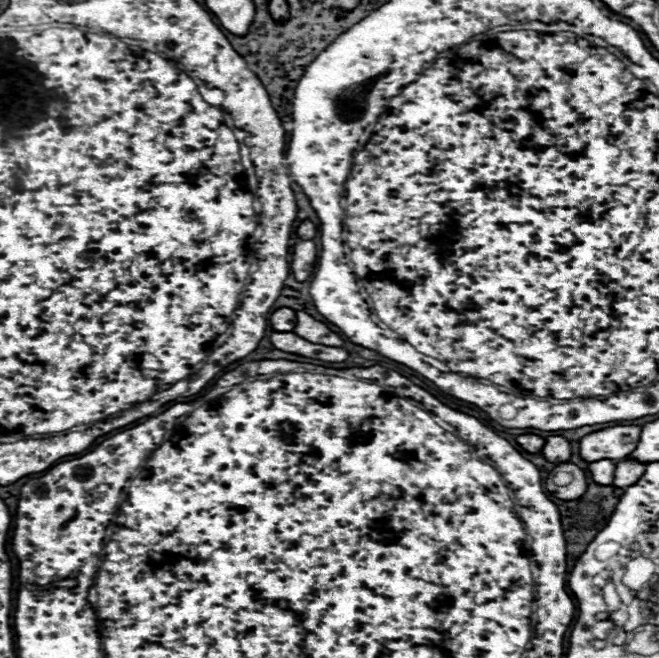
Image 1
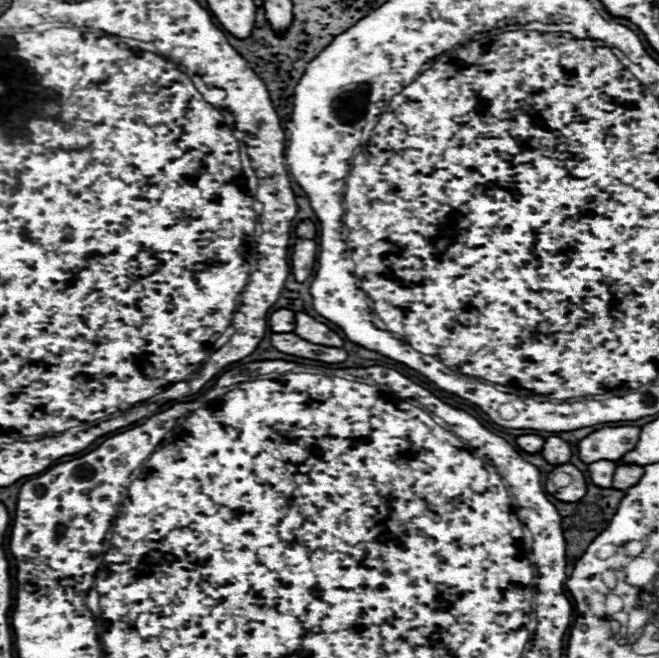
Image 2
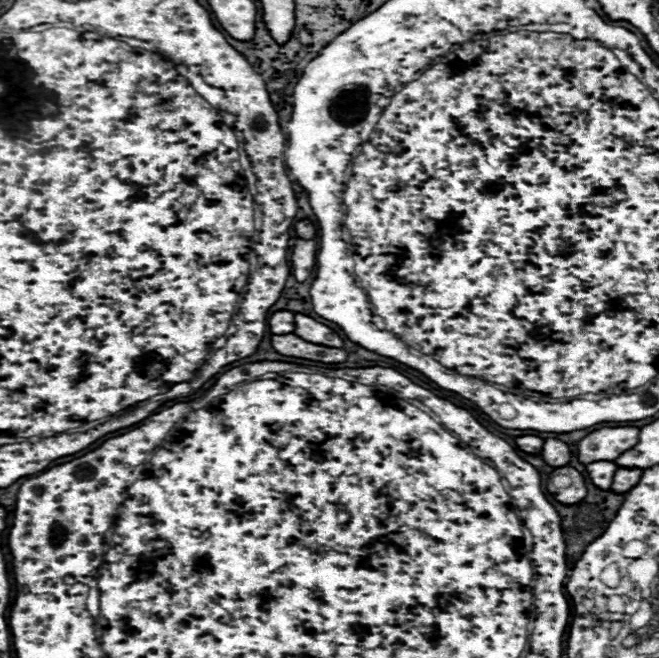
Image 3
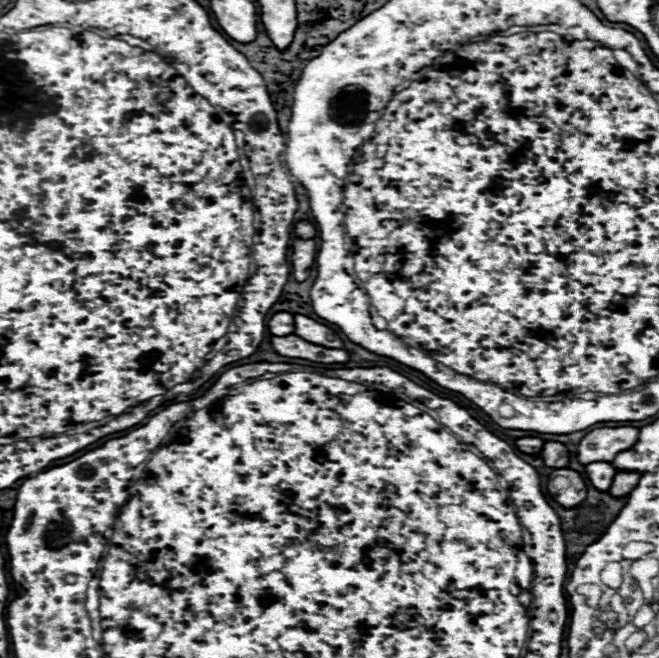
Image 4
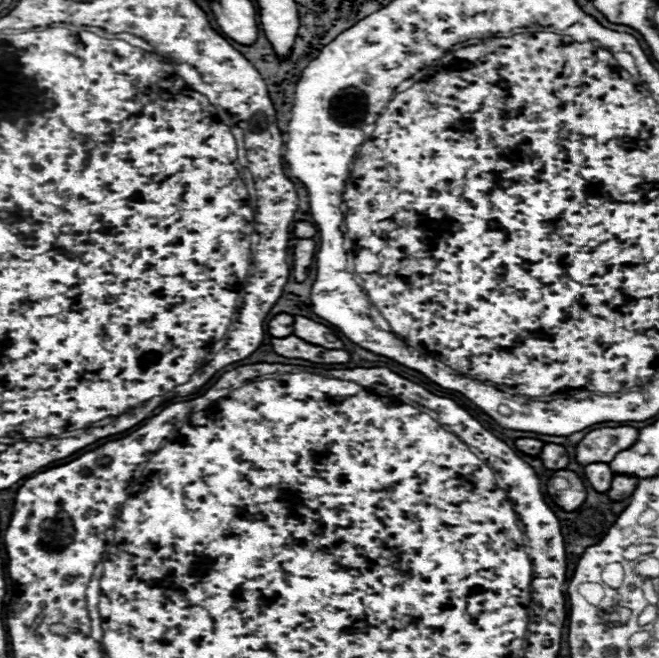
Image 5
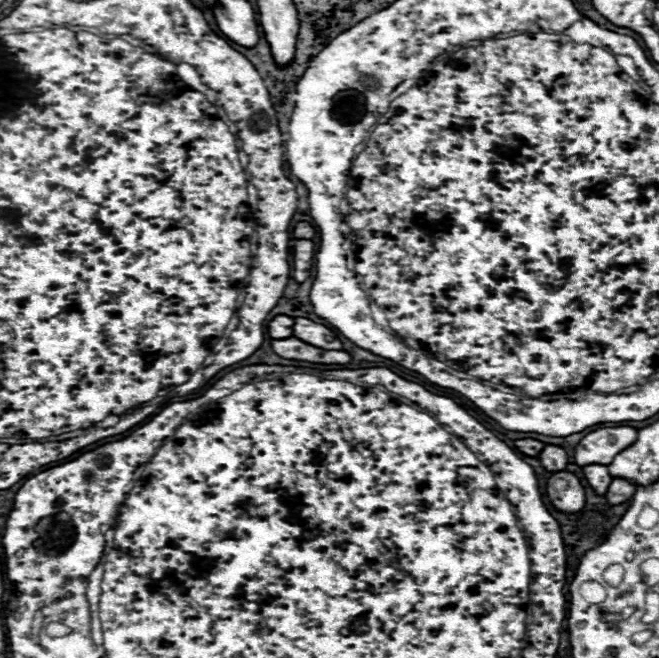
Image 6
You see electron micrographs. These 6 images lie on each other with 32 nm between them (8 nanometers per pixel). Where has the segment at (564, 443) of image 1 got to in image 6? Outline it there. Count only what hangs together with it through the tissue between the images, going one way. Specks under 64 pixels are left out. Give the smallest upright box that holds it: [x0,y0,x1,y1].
[538,444,568,472]

